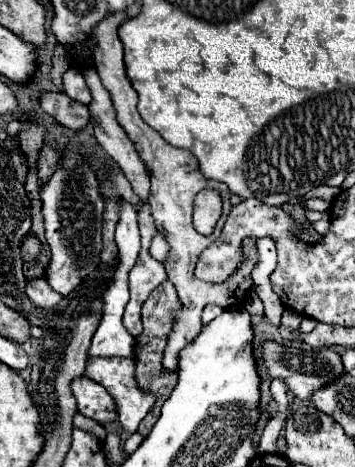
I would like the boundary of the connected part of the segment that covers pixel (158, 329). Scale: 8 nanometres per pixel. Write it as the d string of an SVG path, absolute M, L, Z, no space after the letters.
M170 280L162 282L152 294L150 298L144 302L142 306L142 326L144 330L136 336L136 348L134 348L134 360L136 360L136 380L138 380L138 386L142 388L142 392L152 392L156 394L156 406L148 412L148 416L140 422L138 426L138 432L142 436L148 436L150 434L150 428L156 424L158 416L160 416L160 406L166 402L166 398L170 396L170 392L174 390L176 386L176 374L166 374L162 372L160 368L160 362L162 362L162 352L164 352L164 346L166 346L166 340L168 340L168 334L172 330L172 320L174 320L174 314L180 310L180 300L176 296L176 288Z

